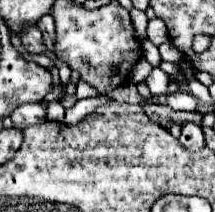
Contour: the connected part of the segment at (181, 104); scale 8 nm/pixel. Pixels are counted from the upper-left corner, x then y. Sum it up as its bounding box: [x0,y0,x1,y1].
[167,90,197,112]

